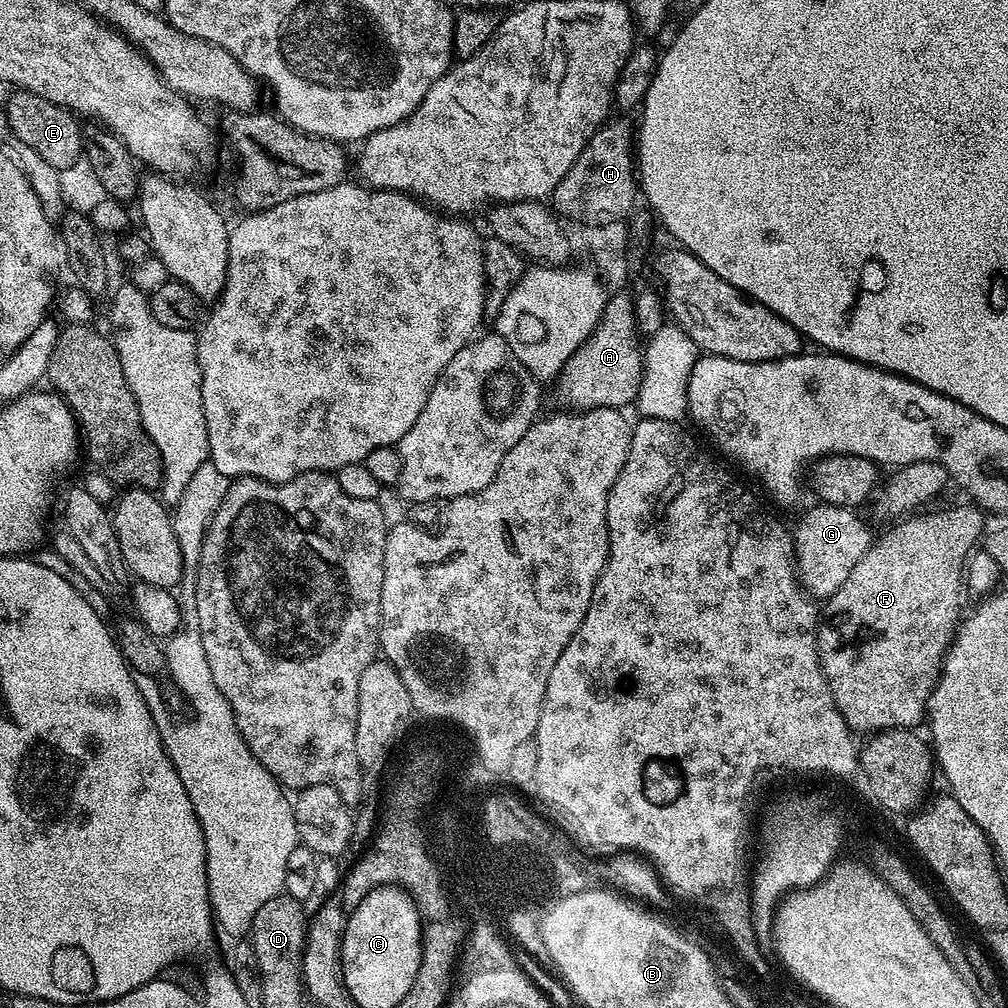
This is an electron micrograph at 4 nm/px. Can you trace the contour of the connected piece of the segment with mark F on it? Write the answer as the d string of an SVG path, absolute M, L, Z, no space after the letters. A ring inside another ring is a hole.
M971 502L963 503L938 512L924 510L893 523L896 525L889 532L873 539L842 587L827 597L828 605L822 608L823 620L818 628L820 665L834 702L853 733L875 734L888 728L912 730L925 719L928 700L940 680L944 655L962 619L960 591L966 588L966 565L986 532L985 513Z

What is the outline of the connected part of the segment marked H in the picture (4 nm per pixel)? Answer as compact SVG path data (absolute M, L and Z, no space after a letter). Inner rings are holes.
M609 119L578 154L574 166L558 182L550 197L555 215L565 216L586 226L627 221L638 200L638 156L634 151L634 128L624 120Z

